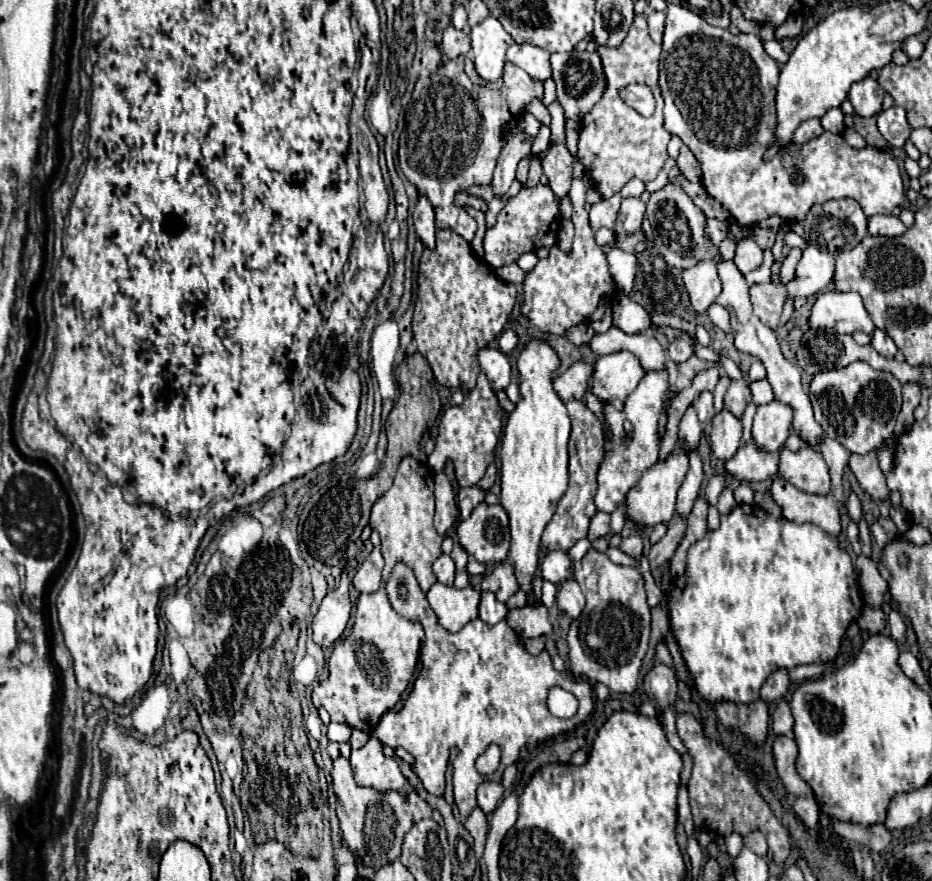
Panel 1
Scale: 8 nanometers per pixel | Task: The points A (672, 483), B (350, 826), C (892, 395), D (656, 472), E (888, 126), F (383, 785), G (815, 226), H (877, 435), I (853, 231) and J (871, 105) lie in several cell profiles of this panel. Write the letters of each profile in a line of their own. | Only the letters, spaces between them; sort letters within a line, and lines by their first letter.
A D
B
C H
E
F
G I
J

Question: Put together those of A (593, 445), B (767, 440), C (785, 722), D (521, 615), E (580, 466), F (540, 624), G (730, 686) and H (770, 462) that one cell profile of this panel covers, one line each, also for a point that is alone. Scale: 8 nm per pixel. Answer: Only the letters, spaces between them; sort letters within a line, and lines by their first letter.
A E
B
C
D F
G
H

